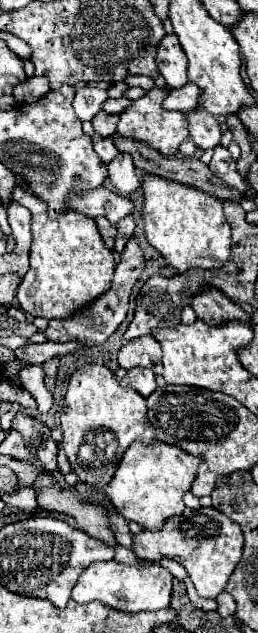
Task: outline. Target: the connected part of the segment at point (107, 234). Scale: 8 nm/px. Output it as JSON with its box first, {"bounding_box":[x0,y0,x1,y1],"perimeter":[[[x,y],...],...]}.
{"bounding_box":[96,218,116,250],"perimeter":[[[96,218],[96,226],[100,230],[100,236],[106,242],[106,248],[108,250],[114,250],[114,234],[116,234],[116,228],[106,218]]]}

